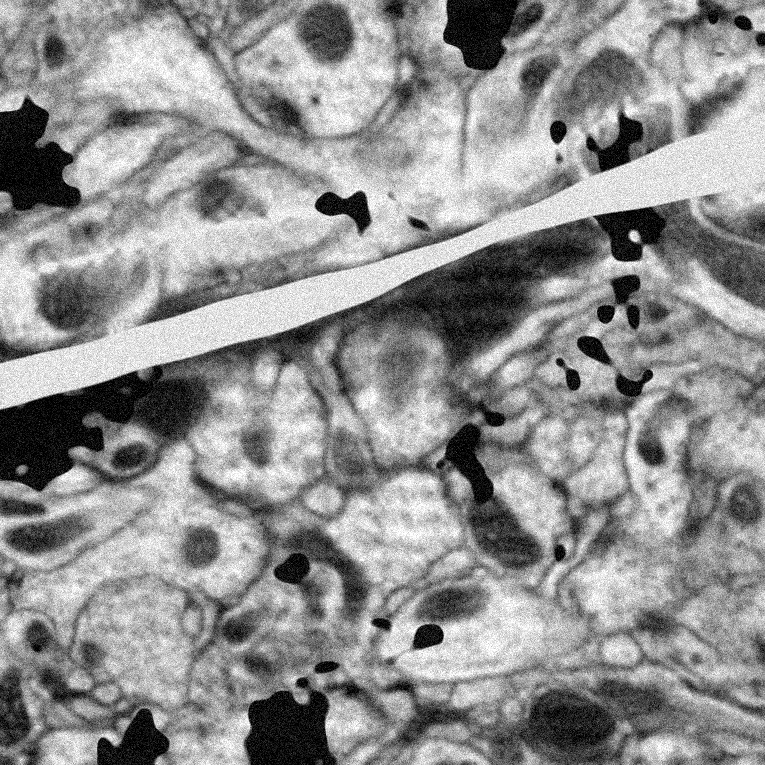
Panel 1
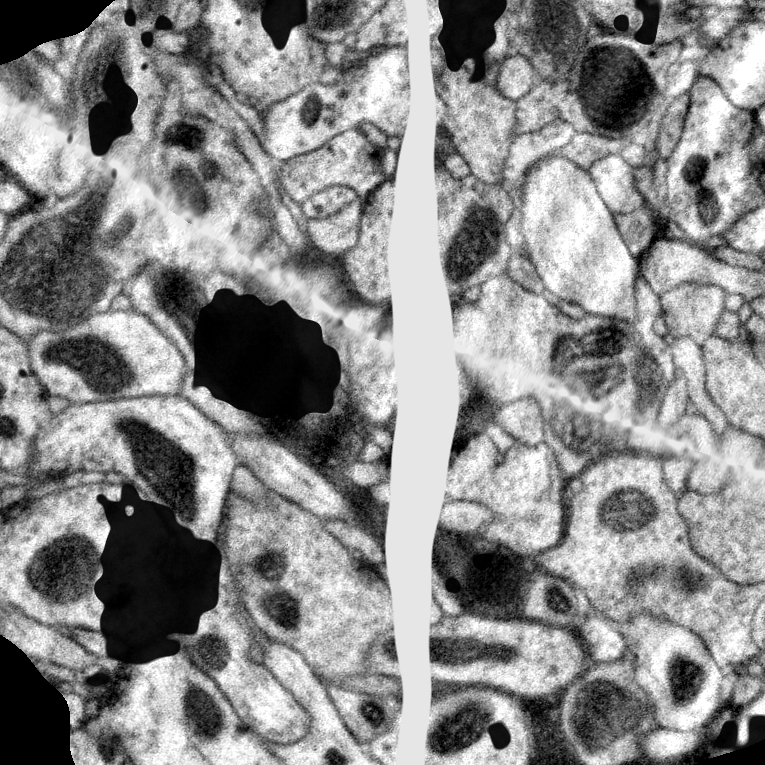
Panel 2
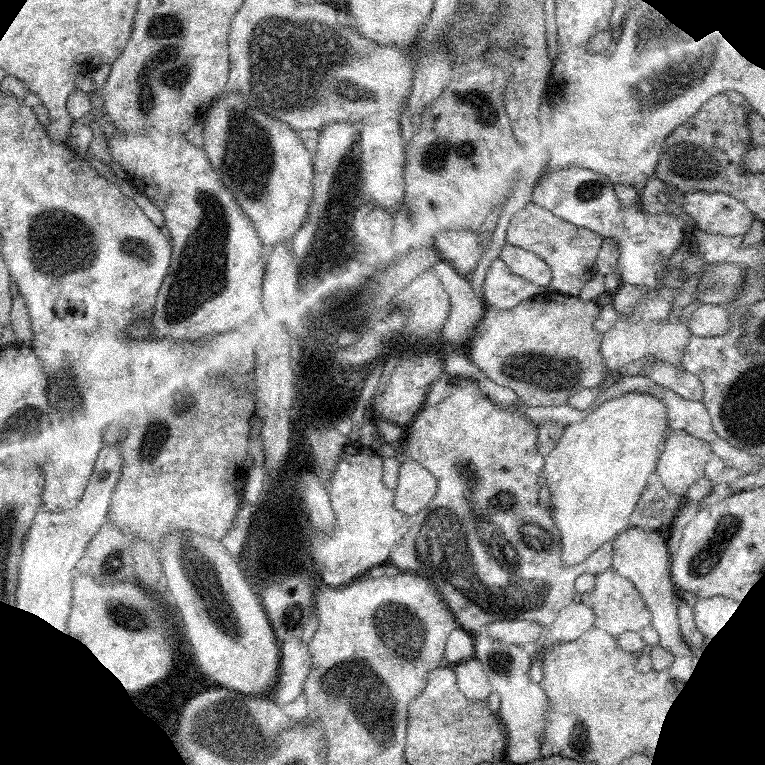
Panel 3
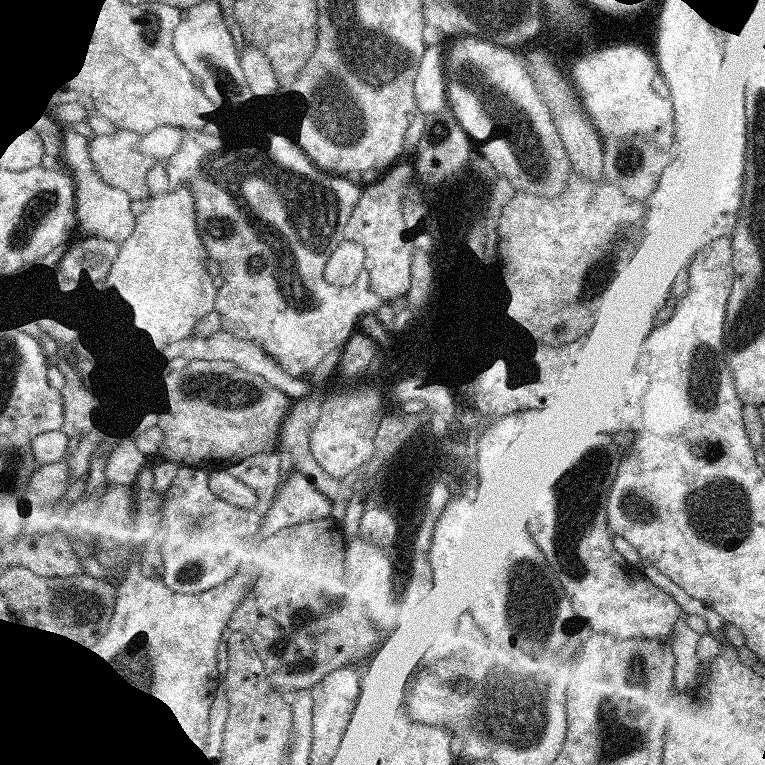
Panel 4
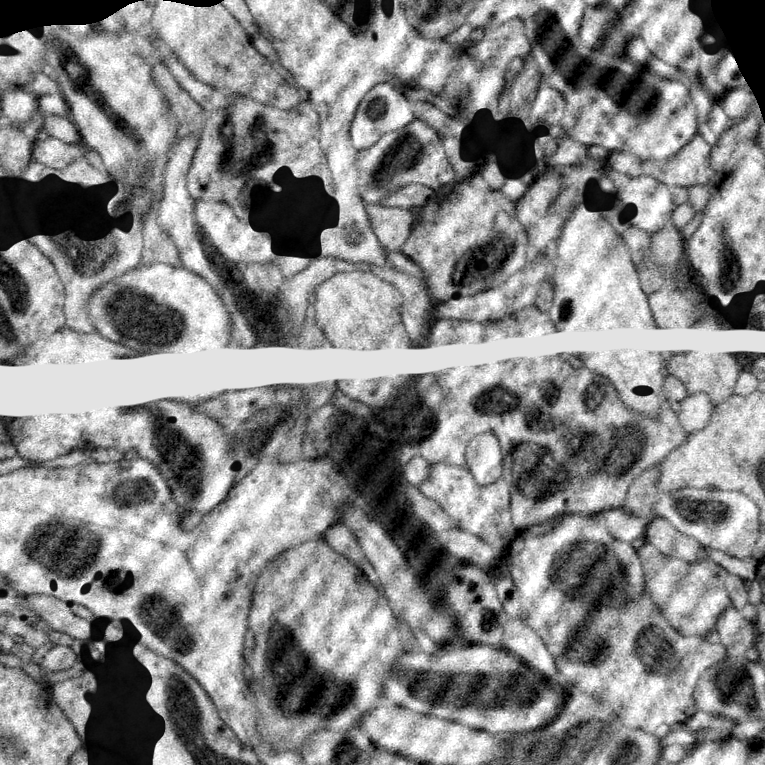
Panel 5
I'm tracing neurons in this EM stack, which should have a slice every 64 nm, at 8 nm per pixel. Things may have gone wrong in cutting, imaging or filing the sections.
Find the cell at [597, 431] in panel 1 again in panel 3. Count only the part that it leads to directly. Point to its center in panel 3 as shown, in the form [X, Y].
[530, 265]

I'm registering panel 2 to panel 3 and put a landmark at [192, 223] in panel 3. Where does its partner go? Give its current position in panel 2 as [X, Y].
[126, 451]

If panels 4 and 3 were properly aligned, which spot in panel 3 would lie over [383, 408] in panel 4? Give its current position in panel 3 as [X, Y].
[373, 343]

